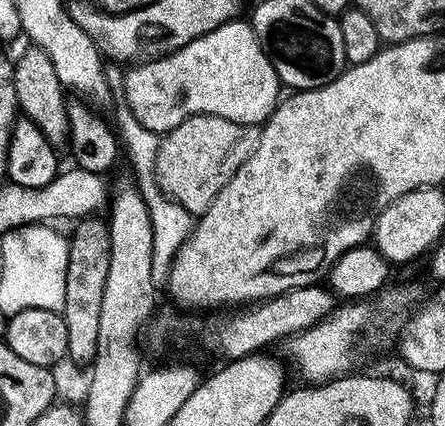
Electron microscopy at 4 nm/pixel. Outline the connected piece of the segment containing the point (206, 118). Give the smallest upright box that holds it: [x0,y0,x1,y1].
[155,114,259,216]

